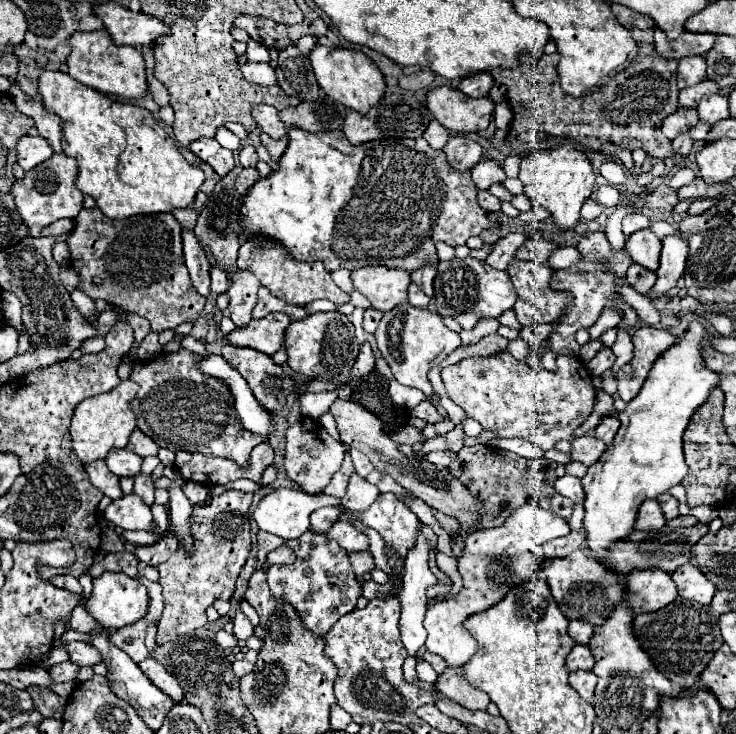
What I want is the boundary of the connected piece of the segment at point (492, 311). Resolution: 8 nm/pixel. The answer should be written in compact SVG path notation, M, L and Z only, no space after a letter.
M454 258L450 262L440 262L434 280L434 302L442 316L452 316L464 330L476 326L482 318L500 318L516 302L516 292L512 288L510 276L504 270L490 268L486 262L474 258Z

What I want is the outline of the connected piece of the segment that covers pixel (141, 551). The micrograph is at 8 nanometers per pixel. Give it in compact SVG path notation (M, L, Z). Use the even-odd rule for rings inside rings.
M170 528L158 542L154 542L150 546L138 546L134 554L140 562L150 564L150 566L158 566L172 556L176 546L178 546L178 540L176 540L176 536L172 536L172 528Z

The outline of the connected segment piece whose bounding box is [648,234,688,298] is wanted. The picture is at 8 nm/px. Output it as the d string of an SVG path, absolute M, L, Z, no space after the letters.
M676 234L662 240L662 256L660 256L660 268L656 270L658 280L650 288L648 298L666 298L668 292L676 286L678 278L684 274L686 258L688 258L688 244L686 240Z

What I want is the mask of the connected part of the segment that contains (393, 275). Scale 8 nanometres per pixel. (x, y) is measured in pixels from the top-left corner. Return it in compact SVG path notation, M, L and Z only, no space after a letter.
M368 266L352 272L352 282L362 292L374 310L388 312L400 302L406 302L410 272L388 266Z

